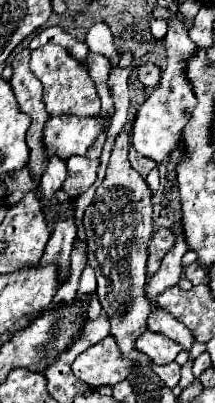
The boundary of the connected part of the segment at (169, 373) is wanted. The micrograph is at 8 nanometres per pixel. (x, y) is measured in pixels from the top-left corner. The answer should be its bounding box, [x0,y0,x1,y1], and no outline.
[153,363,181,387]

